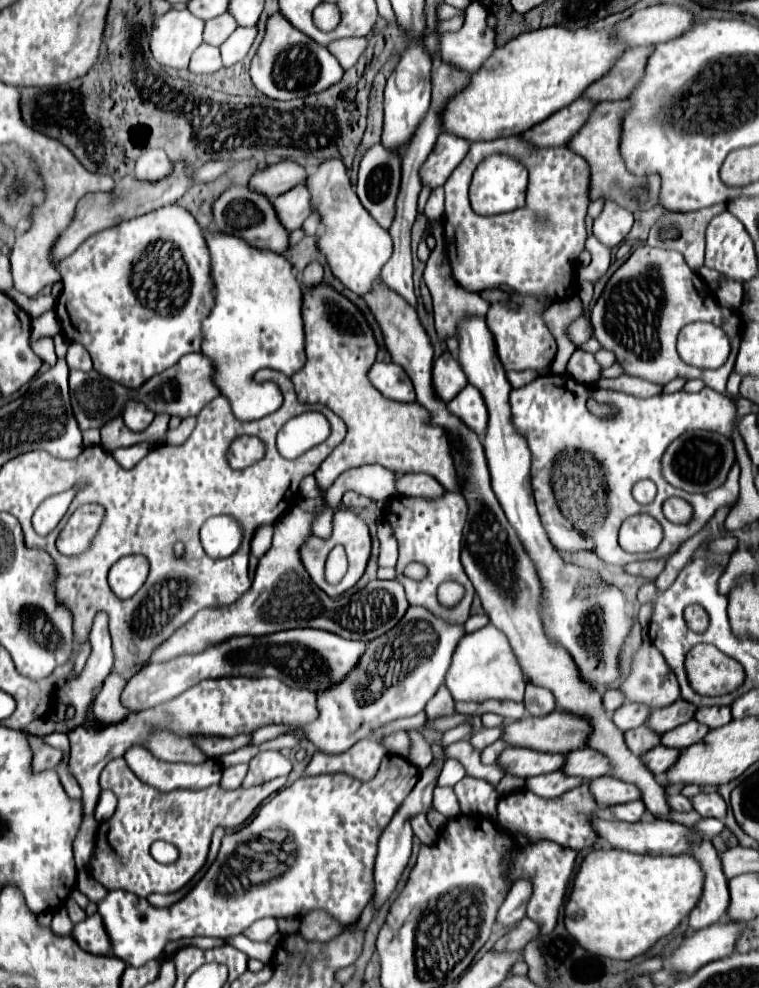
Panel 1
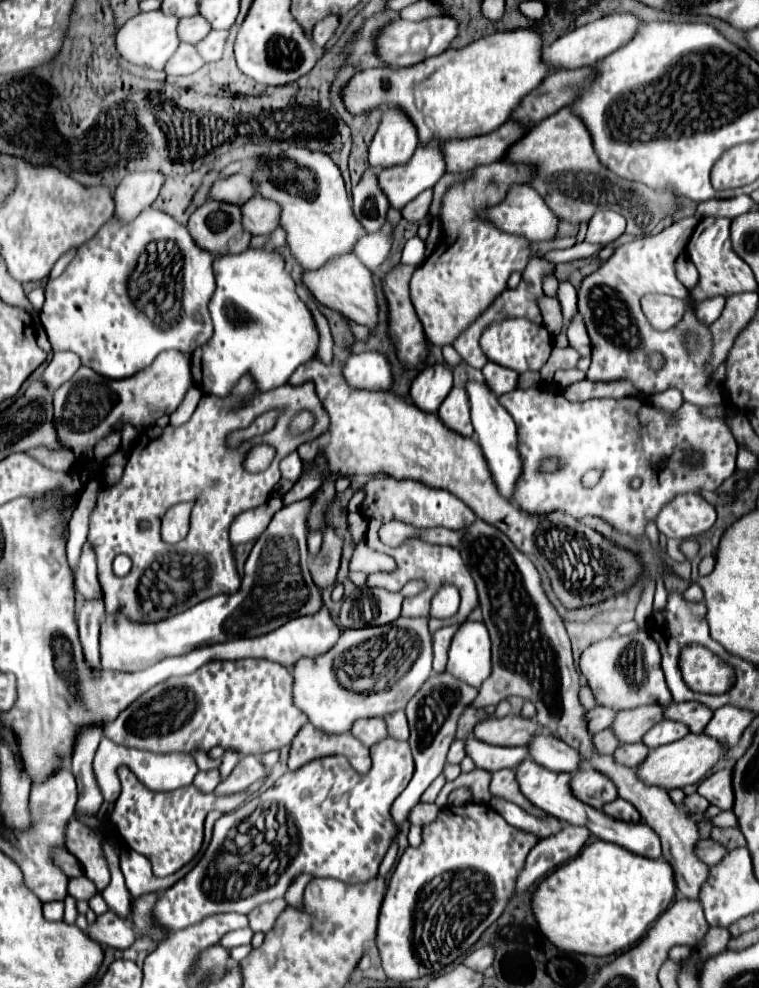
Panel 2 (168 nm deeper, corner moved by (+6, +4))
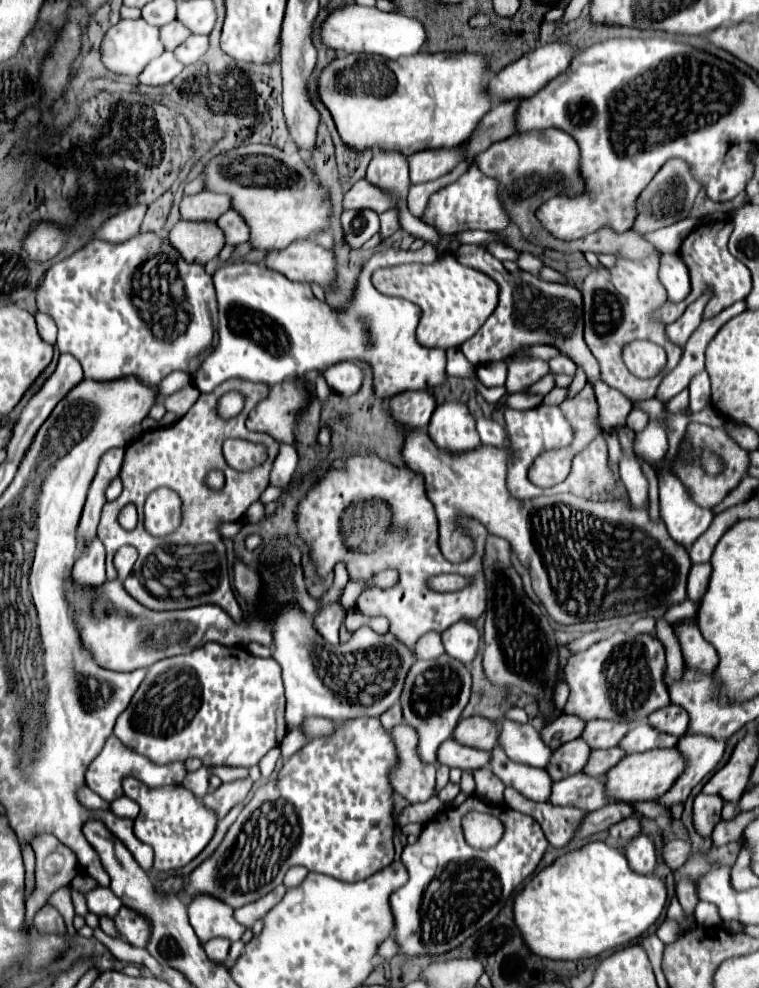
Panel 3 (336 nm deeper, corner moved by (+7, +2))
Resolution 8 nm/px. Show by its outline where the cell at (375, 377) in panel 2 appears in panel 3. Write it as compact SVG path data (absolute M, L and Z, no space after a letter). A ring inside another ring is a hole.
M348 361L324 369L322 377L326 379L328 387L334 389L334 393L338 393L342 397L354 395L360 389L360 385L362 385L360 367L356 363L348 363Z

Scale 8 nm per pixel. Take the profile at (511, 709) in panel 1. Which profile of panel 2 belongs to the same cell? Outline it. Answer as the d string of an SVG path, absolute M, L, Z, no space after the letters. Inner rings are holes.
M433 673L429 677L429 681L415 693L415 697L407 703L407 719L409 719L409 729L411 729L411 751L413 751L413 759L415 759L415 773L413 779L409 781L409 785L405 787L405 791L393 801L391 805L391 817L393 823L397 825L395 837L399 835L401 825L407 821L411 809L419 803L423 791L433 783L433 779L443 771L443 763L449 751L449 745L455 739L455 729L457 729L457 719L459 715L465 711L467 705L471 705L477 697L477 689L453 679L449 673Z

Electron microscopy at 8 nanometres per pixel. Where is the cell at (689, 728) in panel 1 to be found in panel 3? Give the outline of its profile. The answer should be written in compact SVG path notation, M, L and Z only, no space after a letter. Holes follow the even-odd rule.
M640 723L640 725L632 727L628 731L628 735L624 735L624 739L618 743L618 747L626 753L642 753L642 751L650 751L656 747L676 747L676 743L678 743L678 737L660 733L654 727L650 727L648 723Z

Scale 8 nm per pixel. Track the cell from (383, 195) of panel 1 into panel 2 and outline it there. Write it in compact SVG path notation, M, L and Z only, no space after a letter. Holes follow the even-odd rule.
M367 167L361 181L353 187L353 211L367 233L377 231L387 215L389 201L379 185L377 173L373 167Z

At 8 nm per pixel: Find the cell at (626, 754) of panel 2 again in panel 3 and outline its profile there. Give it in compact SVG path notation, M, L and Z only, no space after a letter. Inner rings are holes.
M612 747L612 749L604 749L604 751L592 751L592 755L588 757L588 763L584 765L584 771L586 775L592 775L592 777L600 777L604 775L604 771L608 771L610 767L614 767L626 753L618 747Z

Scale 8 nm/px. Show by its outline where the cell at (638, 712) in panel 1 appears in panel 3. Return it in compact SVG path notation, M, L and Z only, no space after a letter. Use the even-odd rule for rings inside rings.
M560 715L554 721L544 725L544 729L540 731L540 737L544 739L544 743L548 743L548 747L556 749L572 739L578 739L584 725L586 723L576 715Z

